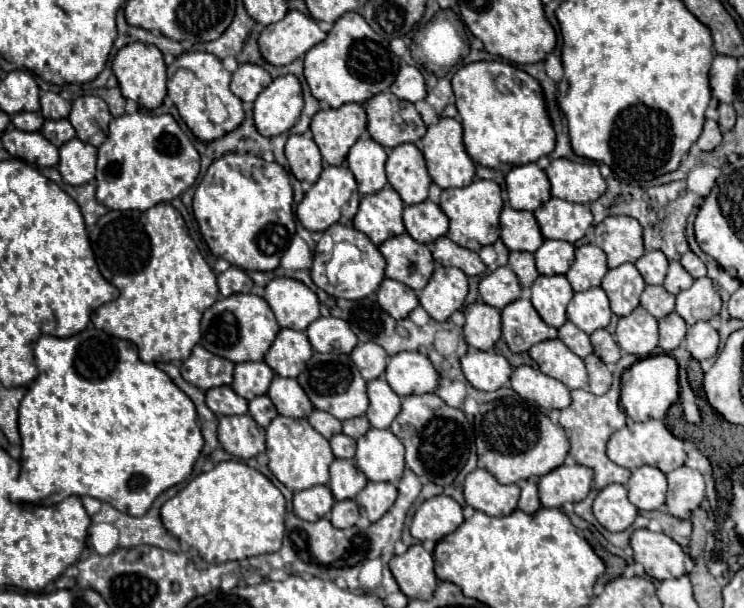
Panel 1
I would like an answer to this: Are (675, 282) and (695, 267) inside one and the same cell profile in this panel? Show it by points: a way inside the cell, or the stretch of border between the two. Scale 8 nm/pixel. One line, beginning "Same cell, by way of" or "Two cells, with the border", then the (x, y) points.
Two cells, with the border (680, 261), (681, 264), (685, 267), (685, 270), (687, 270), (687, 272), (689, 272), (689, 274), (691, 274), (691, 276), (693, 276), (694, 279)

